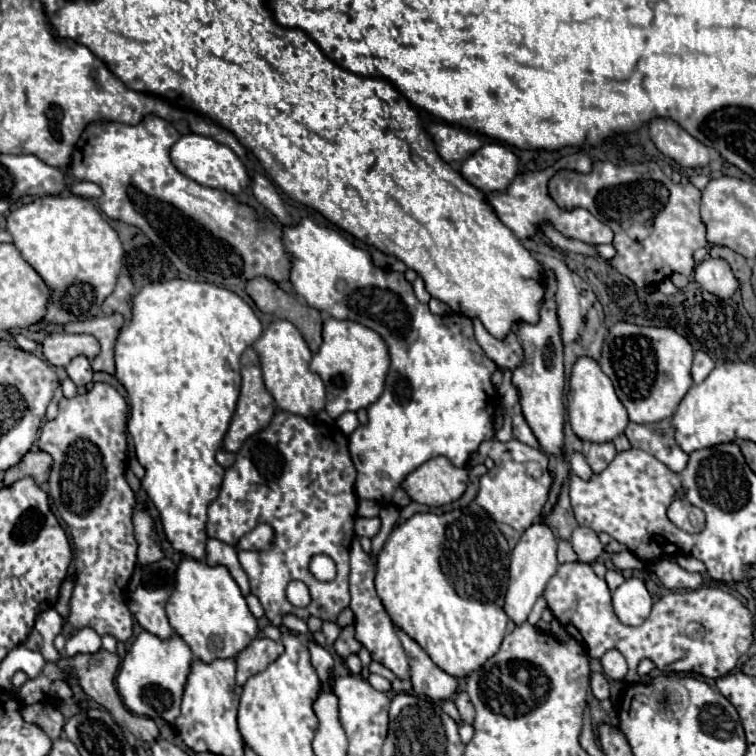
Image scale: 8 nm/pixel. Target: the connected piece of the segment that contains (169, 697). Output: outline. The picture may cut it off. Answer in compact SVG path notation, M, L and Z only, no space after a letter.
M141 631L127 651L117 675L119 695L133 713L173 723L181 711L183 685L189 675L191 661L193 653L177 633L173 633L169 639L159 639L153 633Z

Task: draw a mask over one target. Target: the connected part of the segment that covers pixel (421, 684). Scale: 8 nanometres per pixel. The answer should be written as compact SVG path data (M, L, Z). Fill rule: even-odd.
M395 627L397 637L403 643L403 649L407 653L409 659L409 667L411 667L411 683L417 695L427 695L431 699L449 699L453 697L453 693L457 691L457 679L447 675L445 671L441 671L431 657L425 653L425 649L411 639L403 629Z

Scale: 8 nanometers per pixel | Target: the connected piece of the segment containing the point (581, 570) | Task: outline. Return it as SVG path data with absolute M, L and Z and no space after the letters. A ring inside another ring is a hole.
M579 561L559 565L543 593L543 599L567 633L575 637L581 647L587 647L589 657L599 659L609 649L621 651L627 659L628 672L624 681L628 684L640 683L637 665L645 657L661 671L671 671L669 665L679 663L679 671L693 671L709 679L723 677L735 669L739 657L749 649L755 635L753 615L749 609L733 595L711 587L667 593L653 605L653 611L643 625L623 625L613 611L611 591L605 579L597 577L591 565Z

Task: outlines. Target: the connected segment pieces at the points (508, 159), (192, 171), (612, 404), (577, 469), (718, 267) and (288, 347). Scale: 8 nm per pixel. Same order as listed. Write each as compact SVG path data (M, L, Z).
M487 143L465 159L459 173L479 191L503 191L517 175L517 157L501 143Z
M197 133L183 135L171 147L171 161L183 175L187 175L189 179L193 179L201 185L213 187L213 189L221 189L227 193L239 193L249 185L247 169L245 169L243 161L233 153L233 149L225 147L223 143L217 143L215 139L205 137L205 135L197 135Z
M579 357L573 365L571 377L569 377L569 393L567 393L567 413L569 423L579 439L603 443L613 441L617 435L621 435L629 423L627 409L615 395L615 387L611 379L601 371L599 363L591 357Z
M571 453L571 469L575 475L579 475L581 479L589 479L593 475L591 467L585 463L585 457L581 453Z
M705 259L695 267L695 279L699 285L703 285L703 289L723 299L731 297L737 289L737 279L725 259Z
M285 319L273 321L251 347L257 351L257 355L261 359L265 387L283 411L289 411L289 413L295 413L301 417L313 417L323 411L325 385L319 375L309 371L311 351L307 347L301 331L293 323L289 323Z

